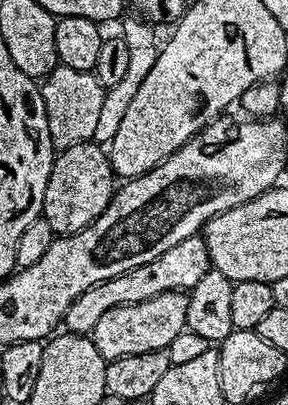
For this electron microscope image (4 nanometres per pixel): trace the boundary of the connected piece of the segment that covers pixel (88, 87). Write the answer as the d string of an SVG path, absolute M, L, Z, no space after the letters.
M57 64L56 68L43 78L40 94L46 107L53 150L69 149L83 141L93 140L105 92L105 87L95 72L74 71L74 67L62 64Z

